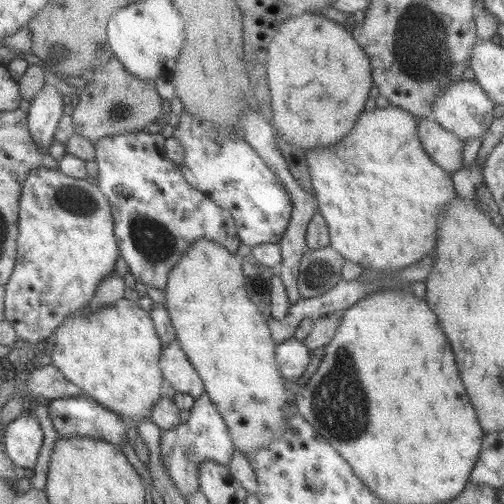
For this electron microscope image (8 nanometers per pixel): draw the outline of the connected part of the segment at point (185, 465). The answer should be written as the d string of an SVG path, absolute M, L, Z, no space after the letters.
M205 392L194 399L187 420L181 423L178 429L163 431L159 438L159 459L185 502L188 495L198 488L199 463L211 460L227 467L229 459L233 457L233 451L225 421Z

